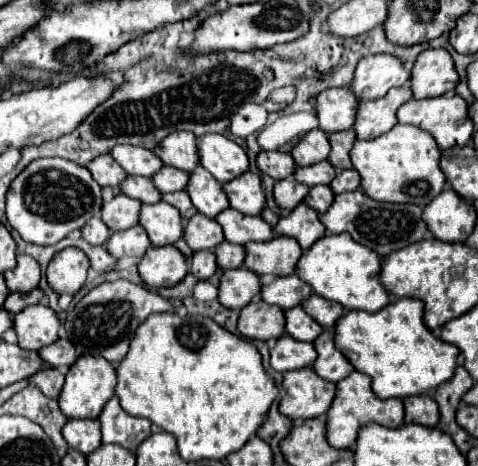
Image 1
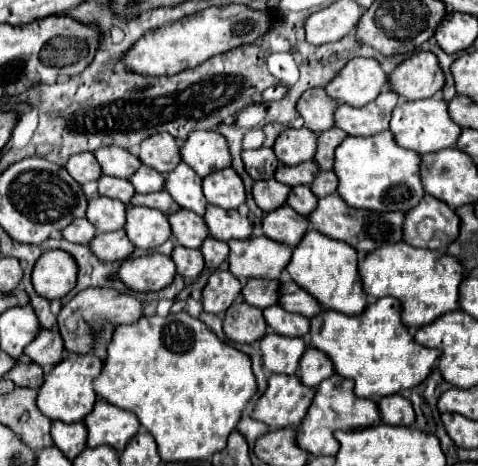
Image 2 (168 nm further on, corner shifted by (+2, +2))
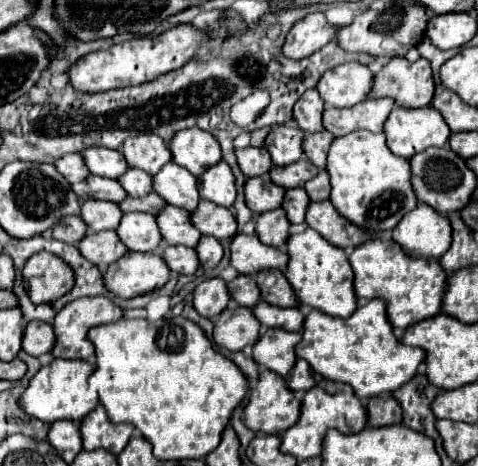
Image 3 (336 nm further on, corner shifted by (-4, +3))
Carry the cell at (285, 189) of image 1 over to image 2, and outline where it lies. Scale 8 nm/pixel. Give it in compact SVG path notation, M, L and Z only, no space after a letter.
M274 177L268 179L268 181L256 181L254 187L252 187L252 193L254 193L254 199L256 199L256 205L262 209L262 211L274 211L276 207L282 207L288 199L288 193L292 189L284 183L278 183Z

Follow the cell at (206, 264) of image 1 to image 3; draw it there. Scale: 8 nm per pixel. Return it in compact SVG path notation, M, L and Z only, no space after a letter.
M164 246L162 258L168 264L172 272L178 274L194 274L198 268L198 258L194 254L194 248L186 246Z

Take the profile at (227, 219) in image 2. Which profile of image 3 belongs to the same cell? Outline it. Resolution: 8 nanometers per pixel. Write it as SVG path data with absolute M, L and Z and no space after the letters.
M200 200L198 208L190 214L190 222L200 234L214 236L218 240L232 238L236 234L236 218L232 210L208 200Z

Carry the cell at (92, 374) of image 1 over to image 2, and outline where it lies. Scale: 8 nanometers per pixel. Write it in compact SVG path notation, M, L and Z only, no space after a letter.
M68 355L64 357L58 367L44 375L44 385L38 391L38 407L50 419L58 419L64 423L82 421L96 403L96 391L92 387L94 379L102 373L102 359L94 355Z

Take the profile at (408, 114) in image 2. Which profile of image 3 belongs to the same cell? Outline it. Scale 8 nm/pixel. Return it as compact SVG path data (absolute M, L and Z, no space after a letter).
M396 106L384 124L384 134L390 152L408 160L430 146L444 146L450 128L432 106L416 110Z

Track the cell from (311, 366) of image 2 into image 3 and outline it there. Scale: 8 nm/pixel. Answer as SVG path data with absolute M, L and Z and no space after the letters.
M296 360L294 370L292 370L292 376L286 382L286 386L292 392L306 392L306 390L310 390L310 386L316 386L318 382L320 382L318 374L314 374L314 370L310 370L310 366L306 366L306 362Z

